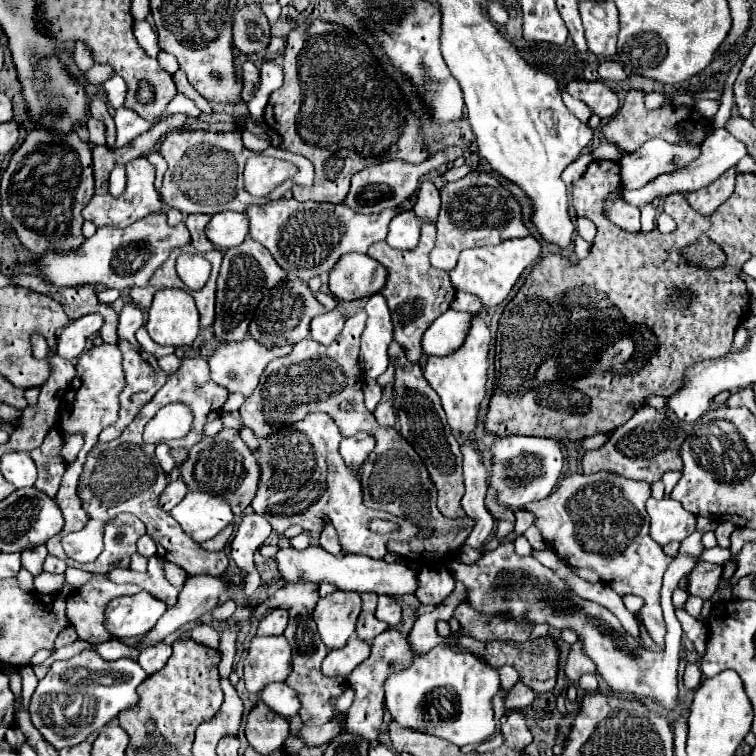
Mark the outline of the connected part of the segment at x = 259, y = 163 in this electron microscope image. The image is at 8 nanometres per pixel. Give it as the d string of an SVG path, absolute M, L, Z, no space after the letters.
M254 155L252 159L248 159L244 169L244 187L252 195L262 197L270 193L276 185L280 185L284 179L292 177L294 173L296 173L296 167L288 161Z

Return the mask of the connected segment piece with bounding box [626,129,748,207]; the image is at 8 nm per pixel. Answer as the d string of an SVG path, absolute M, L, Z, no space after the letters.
M714 129L708 139L700 145L700 155L696 159L692 159L686 167L676 169L676 173L662 173L660 177L652 179L650 183L646 183L644 187L636 189L636 191L628 191L626 193L626 201L636 205L636 207L644 207L648 203L652 203L658 197L668 197L672 193L690 193L690 191L698 191L708 187L710 183L714 183L724 171L728 171L730 167L734 167L748 151L744 149L744 145L740 145L740 141L736 141L736 137L732 137L726 129Z

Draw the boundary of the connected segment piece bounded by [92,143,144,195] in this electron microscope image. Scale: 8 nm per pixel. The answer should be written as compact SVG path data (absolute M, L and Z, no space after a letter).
M128 143L120 149L102 149L102 145L96 145L92 149L92 155L94 155L95 194L103 195L108 192L107 183L110 171L116 165L126 165L130 159L136 159L144 153L130 153L130 143Z

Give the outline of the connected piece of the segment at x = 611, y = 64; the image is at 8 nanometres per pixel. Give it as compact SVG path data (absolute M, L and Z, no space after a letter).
M602 61L598 67L598 73L604 81L628 81L628 75L624 67L618 61Z

